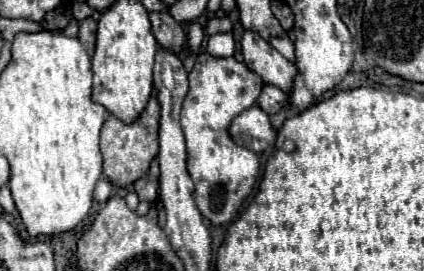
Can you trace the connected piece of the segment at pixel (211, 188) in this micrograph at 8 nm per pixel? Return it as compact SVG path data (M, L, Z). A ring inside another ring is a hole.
M201 53L189 73L189 93L181 111L181 127L187 139L187 169L195 183L197 207L213 225L233 221L259 175L259 155L239 147L229 135L229 125L237 115L255 105L263 85L263 79L235 57Z

